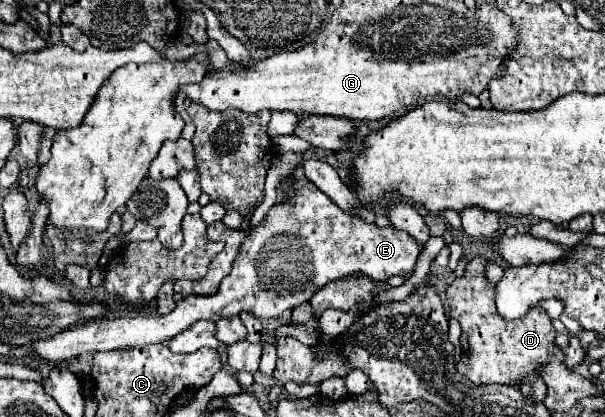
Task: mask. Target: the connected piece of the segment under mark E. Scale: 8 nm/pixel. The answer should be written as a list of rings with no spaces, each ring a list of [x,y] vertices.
[[[305,176],[295,178],[293,184],[295,196],[277,202],[267,212],[265,220],[245,238],[231,274],[221,282],[219,294],[187,296],[167,316],[127,316],[79,324],[49,340],[35,342],[31,348],[41,358],[61,362],[89,352],[149,346],[171,340],[197,320],[217,322],[219,318],[239,316],[241,312],[249,312],[261,320],[277,318],[285,310],[293,310],[295,306],[309,302],[309,298],[327,282],[355,272],[363,272],[375,280],[411,276],[421,246],[409,234],[391,226],[379,228],[377,224],[367,224],[365,220],[347,214]]]

